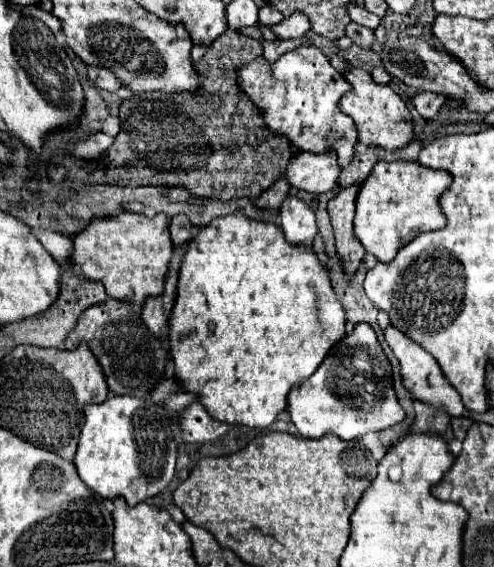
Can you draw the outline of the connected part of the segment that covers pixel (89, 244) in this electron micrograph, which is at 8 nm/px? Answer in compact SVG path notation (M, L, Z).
M122 211L118 215L112 215L110 219L92 219L90 225L74 235L74 251L70 259L78 269L84 273L86 279L90 281L100 281L106 287L108 297L114 299L128 299L134 303L134 307L142 307L146 297L160 295L162 293L162 283L164 275L172 257L172 241L170 241L170 231L168 231L168 217L166 215L154 215L152 219L142 215L142 213L130 213Z

